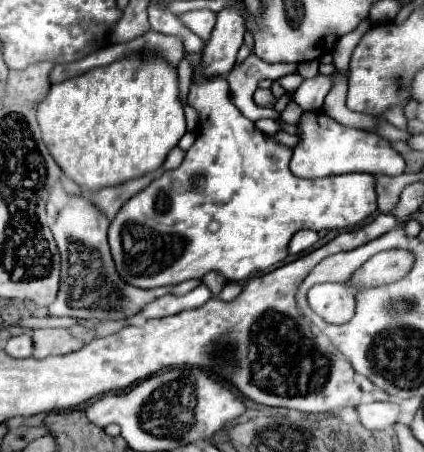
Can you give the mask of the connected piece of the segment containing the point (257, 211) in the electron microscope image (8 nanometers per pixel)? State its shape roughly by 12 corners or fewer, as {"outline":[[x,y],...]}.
{"outline":[[193,82],[199,136],[109,226],[121,278],[247,280],[377,210]]}

